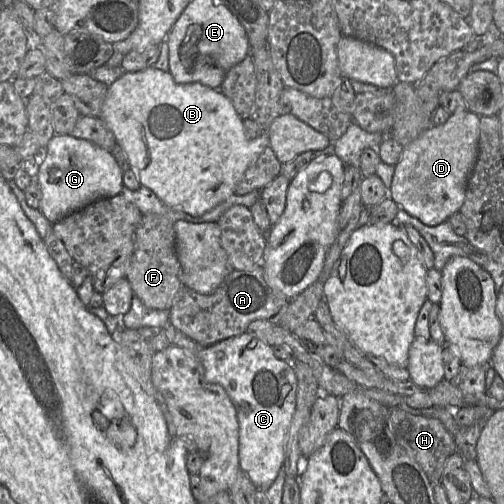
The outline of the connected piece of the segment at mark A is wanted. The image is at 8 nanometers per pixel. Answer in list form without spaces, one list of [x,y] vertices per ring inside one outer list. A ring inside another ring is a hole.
[[[260,265],[253,270],[232,270],[210,295],[183,287],[170,308],[169,322],[193,341],[209,346],[246,332],[254,320],[278,324],[289,307],[289,301],[266,283]]]

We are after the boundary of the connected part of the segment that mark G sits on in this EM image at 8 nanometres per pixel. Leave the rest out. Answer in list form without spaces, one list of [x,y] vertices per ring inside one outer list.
[[[55,135],[49,141],[37,180],[41,188],[38,208],[51,224],[98,199],[120,195],[124,187],[123,171],[111,152],[71,135]]]

